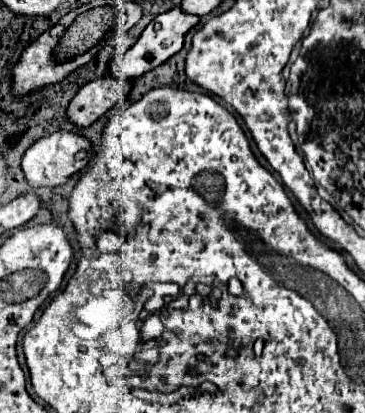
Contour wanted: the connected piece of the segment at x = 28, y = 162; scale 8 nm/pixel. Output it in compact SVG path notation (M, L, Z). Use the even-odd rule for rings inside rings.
M56 131L48 137L42 137L36 141L34 147L30 147L22 157L22 171L28 181L28 187L56 187L62 185L68 177L78 173L86 167L90 159L90 141L78 133L68 131Z

